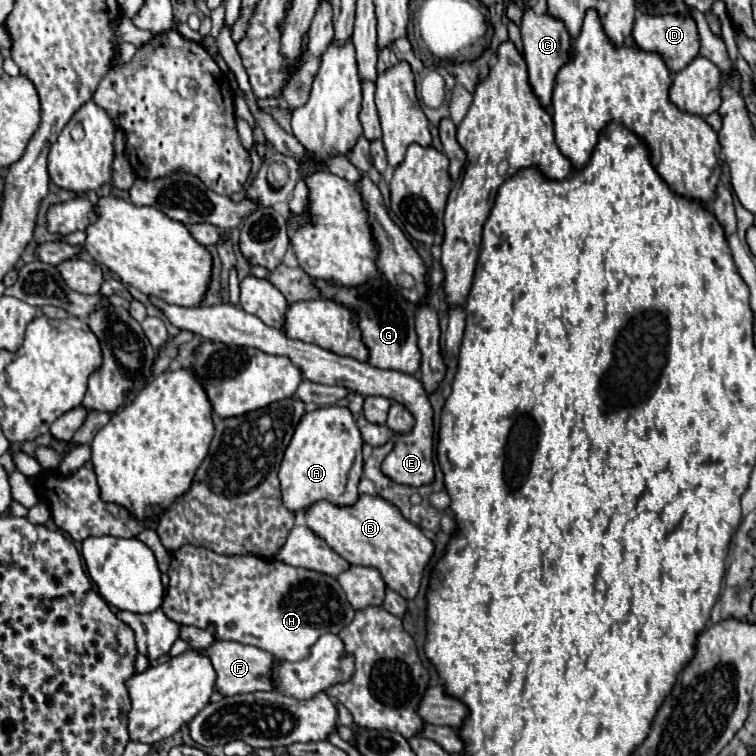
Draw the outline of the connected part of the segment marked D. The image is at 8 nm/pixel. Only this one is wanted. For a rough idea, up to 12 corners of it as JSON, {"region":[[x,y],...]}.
{"region":[[641,14],[635,44],[671,72],[699,56],[691,14]]}

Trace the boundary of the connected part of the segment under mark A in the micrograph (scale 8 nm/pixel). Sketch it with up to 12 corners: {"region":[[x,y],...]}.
{"region":[[349,408],[307,412],[285,450],[283,506],[359,500]]}

